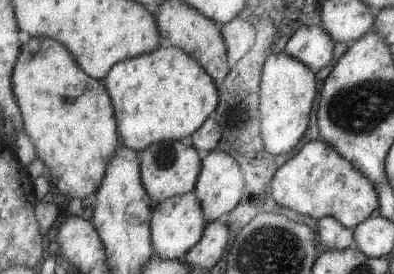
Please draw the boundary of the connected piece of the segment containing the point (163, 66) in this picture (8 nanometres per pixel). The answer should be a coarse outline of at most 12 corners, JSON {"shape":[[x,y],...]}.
{"shape":[[162,37],[104,77],[136,150],[187,140],[218,104],[213,78]]}

